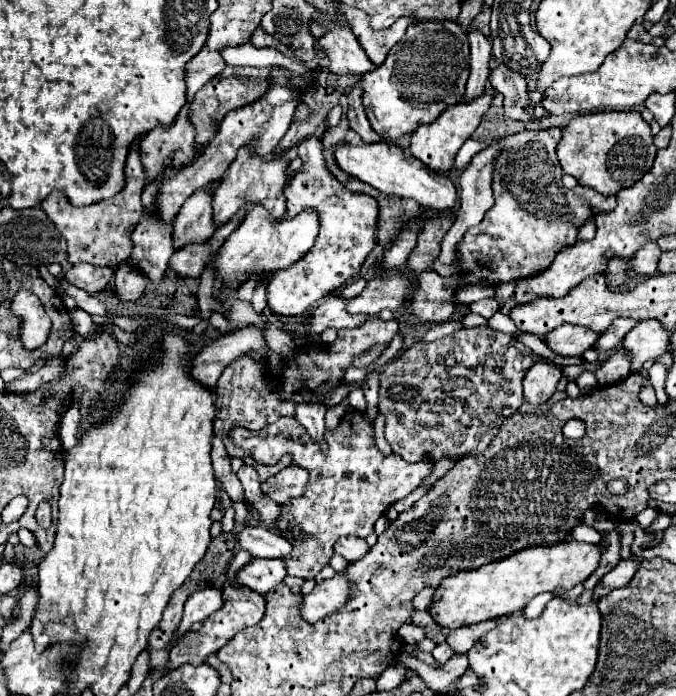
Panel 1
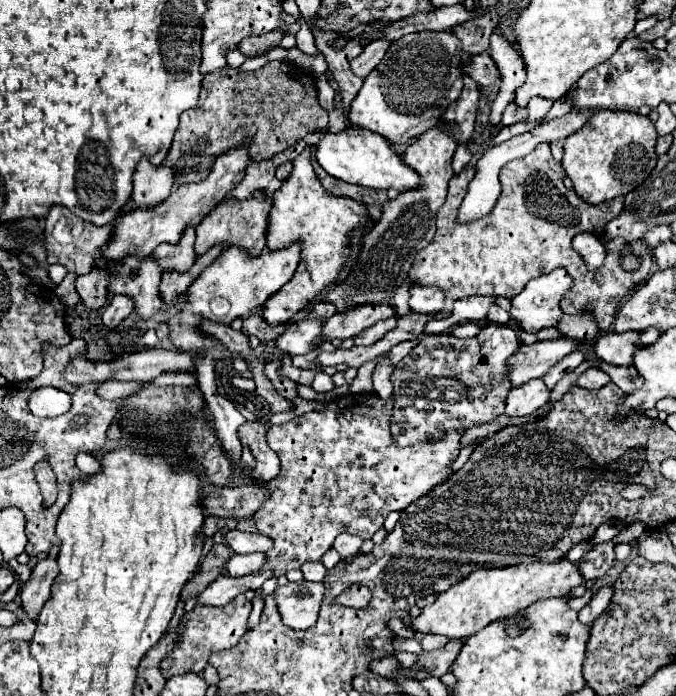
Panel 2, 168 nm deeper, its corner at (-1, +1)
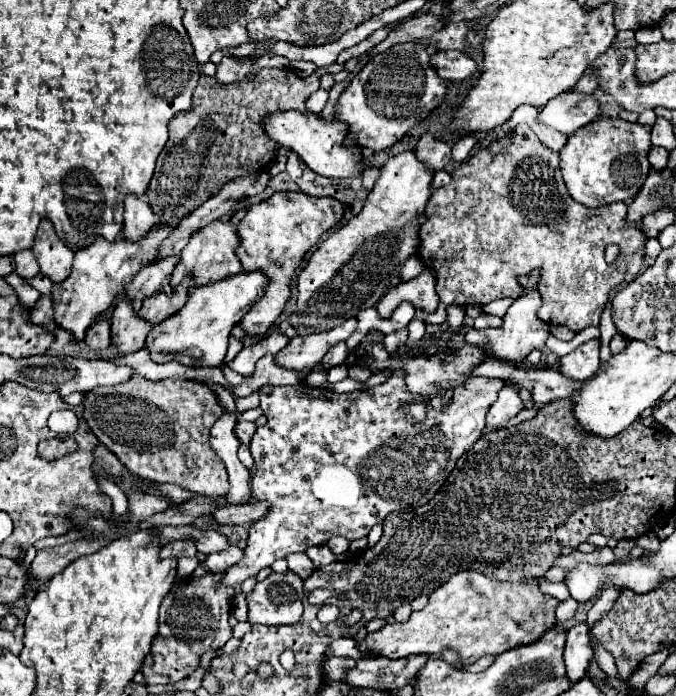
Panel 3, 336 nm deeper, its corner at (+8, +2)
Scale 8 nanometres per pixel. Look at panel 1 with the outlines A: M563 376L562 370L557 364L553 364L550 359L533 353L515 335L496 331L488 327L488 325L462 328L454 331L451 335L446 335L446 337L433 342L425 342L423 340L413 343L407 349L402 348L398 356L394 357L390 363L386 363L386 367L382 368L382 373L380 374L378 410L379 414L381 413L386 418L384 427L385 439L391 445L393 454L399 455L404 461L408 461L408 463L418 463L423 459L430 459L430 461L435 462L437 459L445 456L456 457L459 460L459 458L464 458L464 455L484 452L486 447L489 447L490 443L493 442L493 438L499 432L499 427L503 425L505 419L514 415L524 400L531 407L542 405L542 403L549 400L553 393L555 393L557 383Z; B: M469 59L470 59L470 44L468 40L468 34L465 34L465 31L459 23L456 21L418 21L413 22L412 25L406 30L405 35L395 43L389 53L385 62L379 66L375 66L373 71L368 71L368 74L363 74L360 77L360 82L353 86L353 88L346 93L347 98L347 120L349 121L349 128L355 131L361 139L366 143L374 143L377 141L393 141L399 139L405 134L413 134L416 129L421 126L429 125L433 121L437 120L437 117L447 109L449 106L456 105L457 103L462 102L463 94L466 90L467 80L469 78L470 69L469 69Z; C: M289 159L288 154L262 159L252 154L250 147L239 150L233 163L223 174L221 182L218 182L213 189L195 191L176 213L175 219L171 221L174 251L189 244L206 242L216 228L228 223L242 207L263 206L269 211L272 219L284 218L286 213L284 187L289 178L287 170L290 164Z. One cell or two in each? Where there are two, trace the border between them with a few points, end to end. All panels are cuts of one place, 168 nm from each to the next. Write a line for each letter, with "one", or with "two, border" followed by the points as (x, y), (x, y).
A: two, border (552, 363), (539, 359), (524, 373), (521, 381), (522, 397), (524, 399)
B: two, border (359, 83), (362, 91), (359, 98), (368, 123), (383, 138)
C: two, border (213, 189), (211, 217), (216, 227)

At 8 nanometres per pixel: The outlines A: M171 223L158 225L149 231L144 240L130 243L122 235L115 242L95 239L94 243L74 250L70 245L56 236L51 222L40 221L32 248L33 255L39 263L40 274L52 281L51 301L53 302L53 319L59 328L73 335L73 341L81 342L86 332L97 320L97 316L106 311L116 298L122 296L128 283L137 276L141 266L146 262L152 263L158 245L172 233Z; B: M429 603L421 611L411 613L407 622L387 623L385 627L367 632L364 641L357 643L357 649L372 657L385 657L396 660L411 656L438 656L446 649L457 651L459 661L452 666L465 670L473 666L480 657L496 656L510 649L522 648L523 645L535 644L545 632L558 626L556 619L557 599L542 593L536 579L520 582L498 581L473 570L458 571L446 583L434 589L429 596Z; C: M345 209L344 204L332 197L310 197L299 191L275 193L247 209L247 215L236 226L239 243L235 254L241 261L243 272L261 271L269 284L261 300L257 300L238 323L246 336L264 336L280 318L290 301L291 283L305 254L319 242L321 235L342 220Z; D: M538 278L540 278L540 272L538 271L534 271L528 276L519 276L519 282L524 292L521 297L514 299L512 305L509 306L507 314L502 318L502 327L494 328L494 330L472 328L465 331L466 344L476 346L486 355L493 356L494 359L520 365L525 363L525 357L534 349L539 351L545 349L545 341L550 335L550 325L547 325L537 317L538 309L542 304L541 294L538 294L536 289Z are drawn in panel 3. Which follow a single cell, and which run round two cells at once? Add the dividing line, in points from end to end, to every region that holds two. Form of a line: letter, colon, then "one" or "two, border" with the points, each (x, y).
A: two, border (75, 251), (70, 272), (62, 281), (53, 284)
B: one
C: one
D: one

